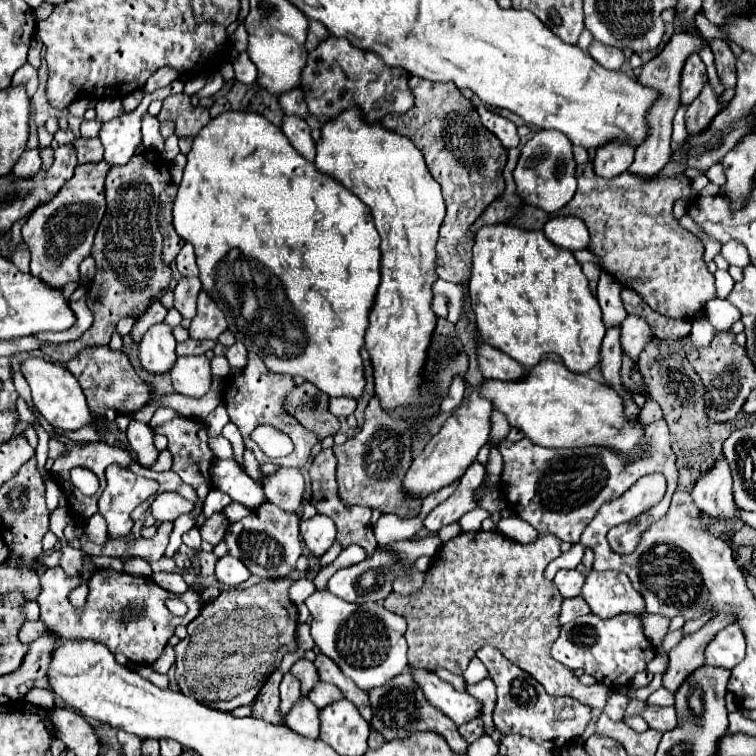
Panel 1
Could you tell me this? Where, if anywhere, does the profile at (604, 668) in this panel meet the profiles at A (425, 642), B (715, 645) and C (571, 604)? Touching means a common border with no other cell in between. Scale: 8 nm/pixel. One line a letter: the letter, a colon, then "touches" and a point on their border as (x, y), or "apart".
A: touches (559, 661)
B: apart
C: touches (575, 618)

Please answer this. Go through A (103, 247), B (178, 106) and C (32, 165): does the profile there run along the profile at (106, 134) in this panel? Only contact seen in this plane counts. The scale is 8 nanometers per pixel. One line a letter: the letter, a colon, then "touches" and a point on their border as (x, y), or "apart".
A: touches (124, 163)
B: touches (171, 94)
C: apart

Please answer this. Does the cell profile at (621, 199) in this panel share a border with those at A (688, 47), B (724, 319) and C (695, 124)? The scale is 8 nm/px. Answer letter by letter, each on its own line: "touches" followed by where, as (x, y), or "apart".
A: touches (642, 175)
B: touches (707, 300)
C: apart

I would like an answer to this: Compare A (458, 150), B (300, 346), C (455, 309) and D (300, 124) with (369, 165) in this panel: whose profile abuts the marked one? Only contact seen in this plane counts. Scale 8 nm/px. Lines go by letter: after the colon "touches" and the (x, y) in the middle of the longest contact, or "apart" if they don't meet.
A: touches (433, 179)
B: touches (375, 229)
C: touches (432, 285)
D: touches (315, 151)

